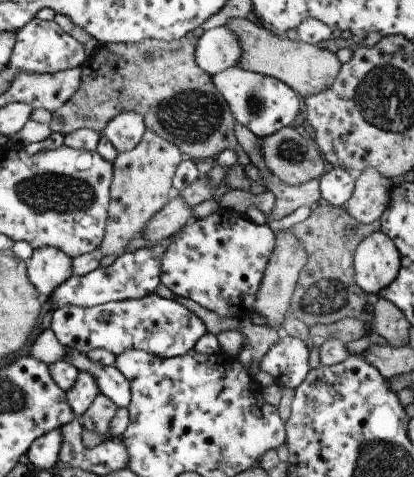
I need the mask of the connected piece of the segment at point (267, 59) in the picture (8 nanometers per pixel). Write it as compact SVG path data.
M230 19L226 26L238 35L243 50L239 62L241 69L277 78L296 91L301 98L330 88L340 72L340 60L336 53L332 53L328 49L321 49L318 45L314 46L302 41L290 40L287 36L276 36L266 27L252 23L248 19Z

